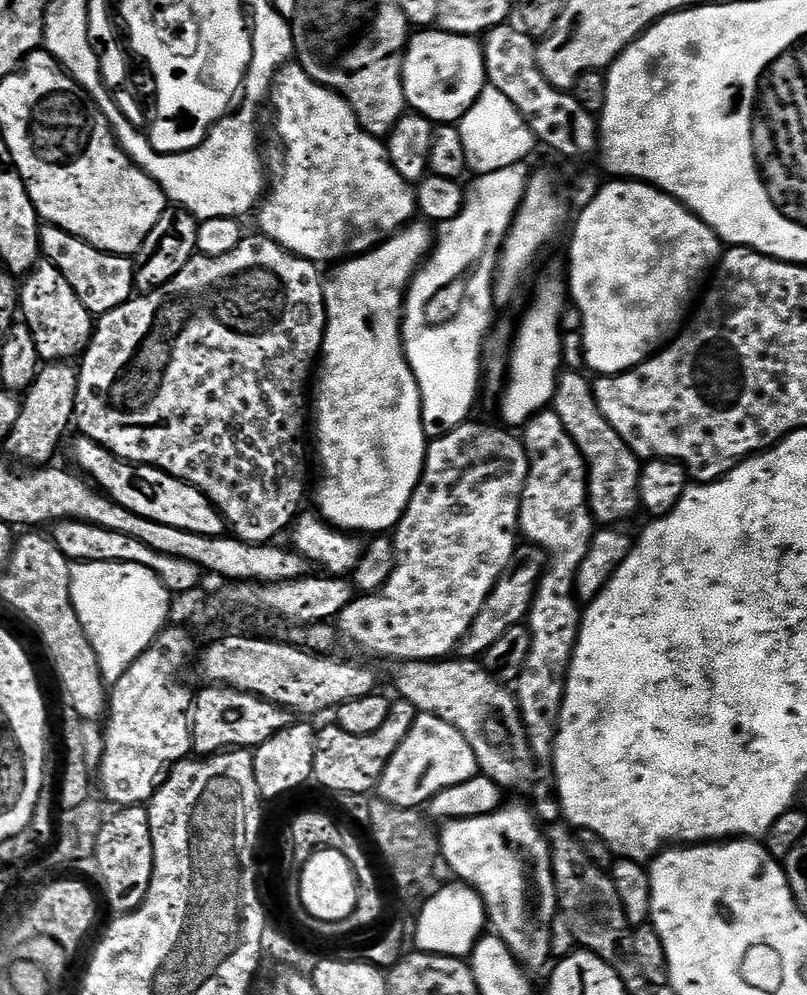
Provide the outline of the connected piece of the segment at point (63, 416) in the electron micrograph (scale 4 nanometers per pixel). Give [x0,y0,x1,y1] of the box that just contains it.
[6,360,79,466]

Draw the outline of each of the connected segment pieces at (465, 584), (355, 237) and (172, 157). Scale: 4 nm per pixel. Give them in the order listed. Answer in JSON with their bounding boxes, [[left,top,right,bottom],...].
[[338,422,528,662],[259,62,417,266],[114,108,266,221]]

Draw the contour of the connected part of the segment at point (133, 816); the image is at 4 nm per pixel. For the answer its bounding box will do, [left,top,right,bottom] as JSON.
[94,806,154,914]

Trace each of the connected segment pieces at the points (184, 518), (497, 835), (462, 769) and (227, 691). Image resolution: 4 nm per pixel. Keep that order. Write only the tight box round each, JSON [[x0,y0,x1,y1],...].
[[72,434,225,536],[438,808,558,974],[378,714,477,809],[190,686,293,754]]

